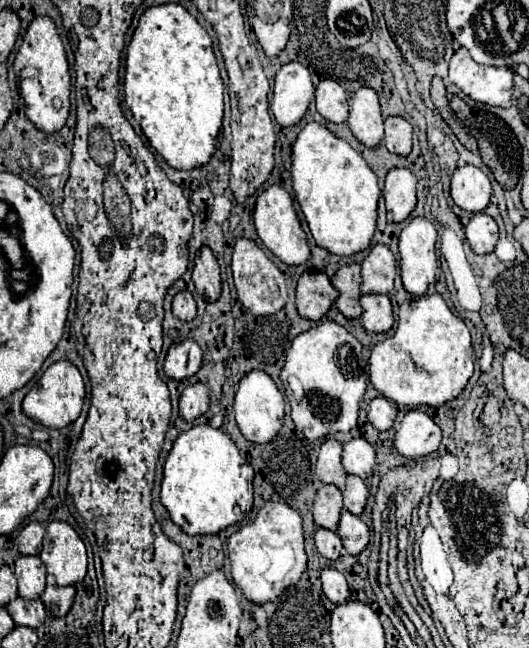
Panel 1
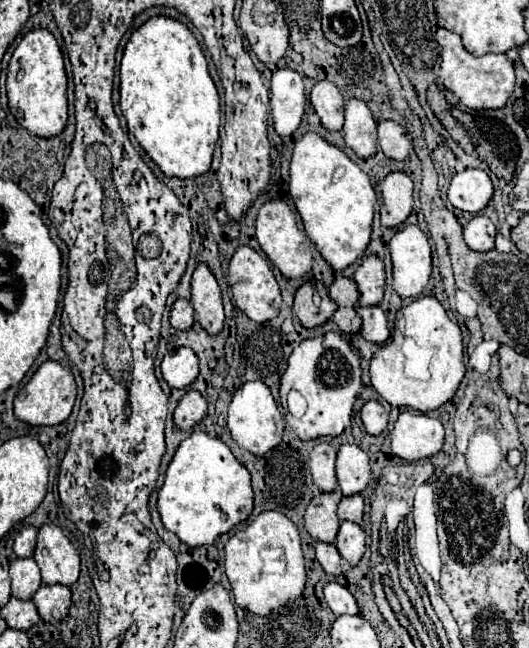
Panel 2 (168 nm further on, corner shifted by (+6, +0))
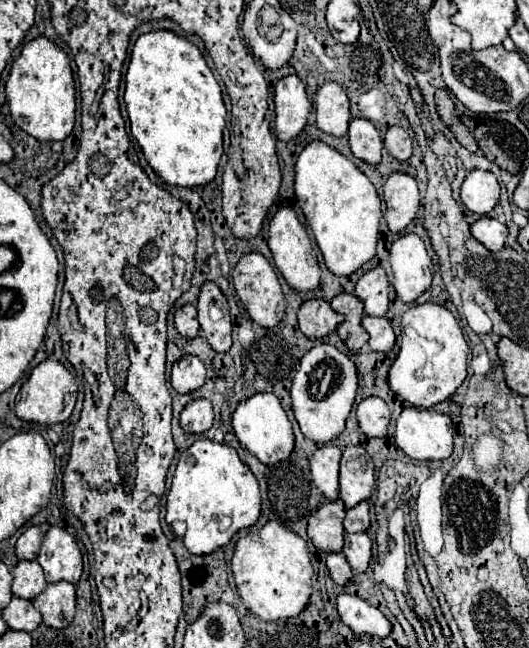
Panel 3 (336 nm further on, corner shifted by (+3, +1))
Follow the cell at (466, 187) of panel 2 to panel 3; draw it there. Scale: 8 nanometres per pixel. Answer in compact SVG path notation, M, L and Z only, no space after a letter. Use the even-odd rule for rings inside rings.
M473 169L461 185L461 201L473 213L487 215L499 201L499 183L491 171Z

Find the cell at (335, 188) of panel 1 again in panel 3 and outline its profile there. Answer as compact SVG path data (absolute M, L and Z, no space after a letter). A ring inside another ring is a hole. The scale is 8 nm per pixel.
M311 141L295 163L295 195L331 273L347 277L375 255L381 199L373 183L345 155L321 141Z

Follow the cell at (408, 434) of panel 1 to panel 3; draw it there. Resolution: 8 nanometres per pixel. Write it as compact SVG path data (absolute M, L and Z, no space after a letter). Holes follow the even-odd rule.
M405 407L395 425L395 443L411 459L447 459L453 451L453 421L433 409Z

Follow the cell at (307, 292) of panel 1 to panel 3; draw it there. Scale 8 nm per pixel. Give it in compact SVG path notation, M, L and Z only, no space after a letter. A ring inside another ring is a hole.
M309 299L301 305L297 319L299 319L299 329L309 339L321 339L343 321L343 315L333 311L331 305L323 299Z

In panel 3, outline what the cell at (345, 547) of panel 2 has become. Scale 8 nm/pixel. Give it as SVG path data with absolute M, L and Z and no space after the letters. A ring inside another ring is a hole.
M345 533L345 547L343 555L347 557L353 571L363 573L371 559L371 539L367 533Z

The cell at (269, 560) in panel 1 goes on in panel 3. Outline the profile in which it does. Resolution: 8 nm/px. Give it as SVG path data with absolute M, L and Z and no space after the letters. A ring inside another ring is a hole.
M269 521L261 527L259 533L247 533L237 541L231 569L243 605L263 621L277 621L299 615L313 591L313 567L309 561L305 539L277 521Z

